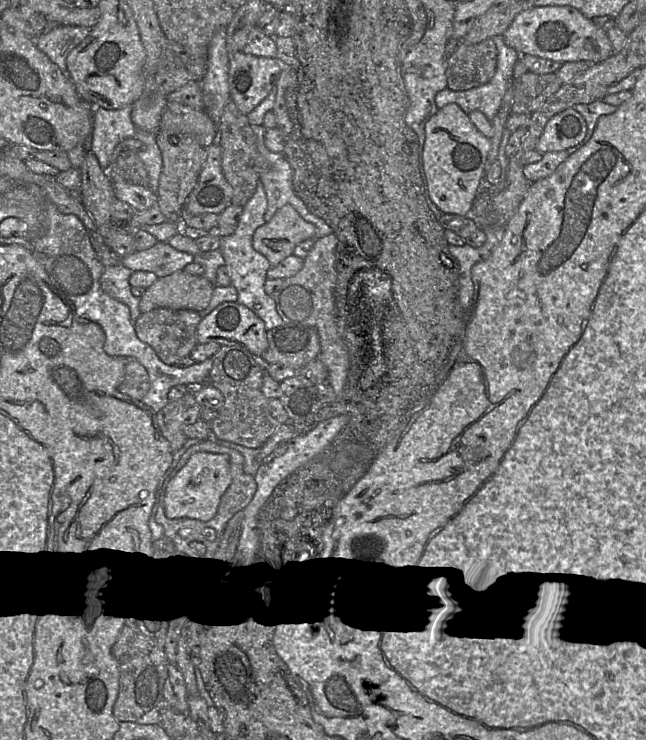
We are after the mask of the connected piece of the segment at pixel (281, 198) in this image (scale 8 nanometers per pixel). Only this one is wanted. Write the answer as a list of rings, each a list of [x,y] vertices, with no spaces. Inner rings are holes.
[[[263,124],[260,126],[252,126],[252,130],[254,131],[256,142],[259,151],[261,154],[267,159],[270,163],[271,168],[269,171],[263,173],[261,175],[260,181],[263,185],[263,189],[265,191],[266,199],[267,199],[267,210],[264,215],[264,221],[268,222],[274,216],[274,214],[283,206],[290,205],[292,206],[299,215],[308,223],[312,224],[316,228],[316,232],[313,237],[301,242],[294,250],[293,256],[304,260],[307,255],[309,254],[310,250],[313,248],[315,243],[318,239],[322,238],[323,236],[327,236],[333,233],[330,226],[326,224],[326,222],[315,215],[311,214],[307,209],[306,205],[300,200],[294,193],[292,187],[292,180],[293,180],[293,169],[290,166],[289,162],[285,158],[283,153],[274,153],[271,152],[265,145],[265,133],[266,129],[264,128]]]

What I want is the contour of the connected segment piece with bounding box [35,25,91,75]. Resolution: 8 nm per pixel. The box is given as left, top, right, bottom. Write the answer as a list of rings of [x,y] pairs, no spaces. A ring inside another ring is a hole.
[[[54,25],[35,40],[37,48],[68,75],[67,58],[89,34],[82,26]]]

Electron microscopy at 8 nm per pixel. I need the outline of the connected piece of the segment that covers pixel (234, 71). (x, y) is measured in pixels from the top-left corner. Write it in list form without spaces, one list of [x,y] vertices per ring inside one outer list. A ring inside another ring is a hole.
[[[237,52],[229,56],[229,94],[245,115],[252,112],[277,86],[282,64],[276,58],[263,58]]]

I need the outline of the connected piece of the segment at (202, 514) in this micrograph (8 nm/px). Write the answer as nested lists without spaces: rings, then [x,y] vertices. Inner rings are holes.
[[[194,453],[166,486],[163,502],[165,516],[171,521],[208,522],[215,516],[220,499],[230,484],[230,463],[225,455]]]

